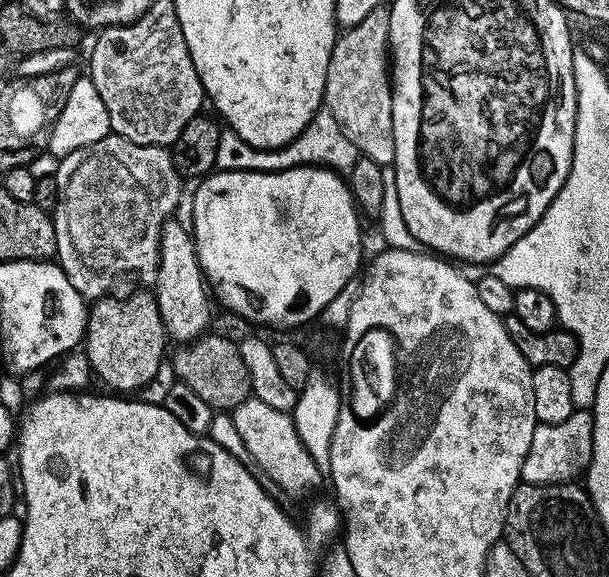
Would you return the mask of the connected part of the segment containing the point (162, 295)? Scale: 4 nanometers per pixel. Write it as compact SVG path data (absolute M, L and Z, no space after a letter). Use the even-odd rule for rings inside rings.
M169 219L163 225L159 240L159 272L153 284L156 285L154 295L159 303L161 319L167 324L168 338L179 341L177 343L194 343L210 330L207 328L211 325L213 297L199 265L199 256L195 253L192 230L184 225L175 219Z

